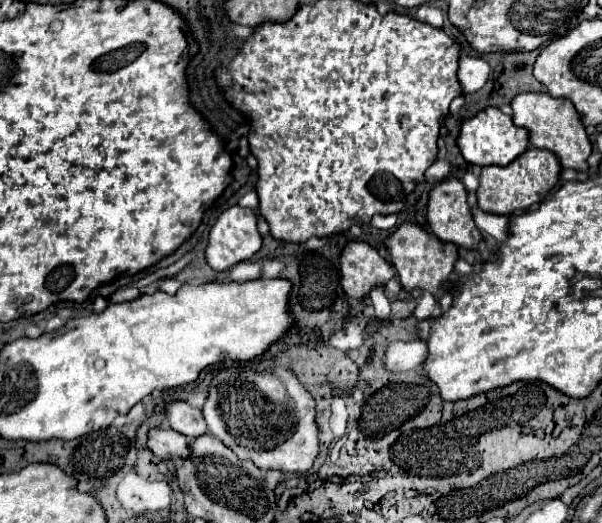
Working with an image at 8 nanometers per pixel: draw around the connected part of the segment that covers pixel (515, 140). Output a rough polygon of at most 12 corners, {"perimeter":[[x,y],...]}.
{"perimeter":[[499,108],[463,122],[457,144],[469,164],[507,166],[529,132]]}

